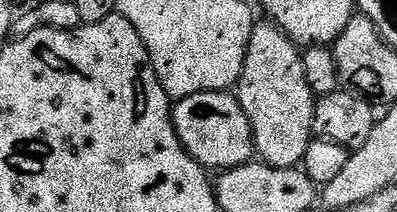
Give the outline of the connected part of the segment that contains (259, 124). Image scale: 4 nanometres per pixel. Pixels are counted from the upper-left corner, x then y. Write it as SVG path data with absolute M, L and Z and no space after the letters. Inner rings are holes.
M259 22L246 46L244 69L236 84L238 104L250 122L257 158L270 167L301 164L313 136L312 117L316 97L304 77L302 51L273 22Z

